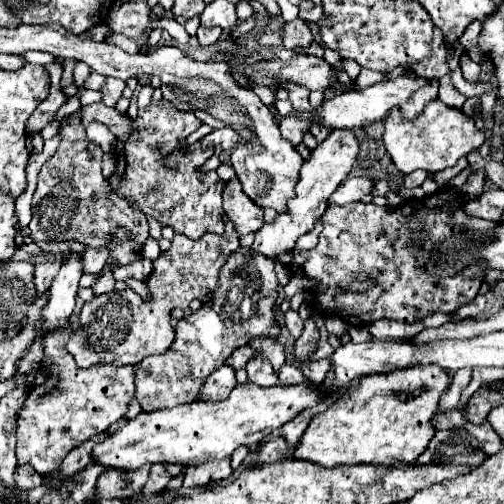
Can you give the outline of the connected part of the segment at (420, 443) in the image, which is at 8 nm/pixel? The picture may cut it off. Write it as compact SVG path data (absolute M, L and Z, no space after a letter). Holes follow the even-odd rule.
M416 365L414 369L404 369L402 373L386 373L386 377L362 377L356 387L350 387L342 397L338 397L324 413L318 413L302 439L298 441L298 449L294 459L308 459L322 467L338 467L338 465L356 465L356 463L372 463L372 465L394 465L396 461L416 461L420 453L426 449L430 437L434 437L436 429L432 425L434 415L440 407L440 397L450 387L450 373L438 369L436 365ZM402 393L408 393L406 399L400 399Z

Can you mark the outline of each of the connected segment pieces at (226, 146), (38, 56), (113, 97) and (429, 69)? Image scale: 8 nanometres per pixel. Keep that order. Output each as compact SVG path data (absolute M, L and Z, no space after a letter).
M230 127L214 129L212 133L208 133L206 137L200 139L200 145L204 149L208 149L208 147L220 147L224 151L230 151L230 149L234 149L236 143L238 143L238 133L234 133L234 129L230 129Z
M29 51L26 53L21 54L24 59L26 59L26 62L29 62L31 64L37 64L37 65L47 65L50 63L56 63L57 59L46 52L39 52L39 51Z
M108 77L104 87L102 87L102 102L108 107L115 107L126 83L118 78Z
M436 27L434 29L434 39L432 39L432 57L426 59L426 77L442 79L448 73L450 73L450 67L448 67L448 45L444 41L444 33Z

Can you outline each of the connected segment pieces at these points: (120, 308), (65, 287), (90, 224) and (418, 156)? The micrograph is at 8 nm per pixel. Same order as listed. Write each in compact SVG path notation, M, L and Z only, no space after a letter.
M226 215L224 221L226 233L222 233L222 237L206 233L202 239L194 241L190 237L182 237L180 233L174 235L172 247L168 251L162 251L160 257L154 259L154 269L146 279L146 283L150 283L152 301L144 301L132 289L124 289L98 295L90 303L84 303L78 331L66 345L66 349L76 359L76 365L138 365L148 355L164 353L174 341L170 311L178 307L187 308L194 297L208 297L208 293L216 287L220 267L226 263L230 253L240 249L240 235L236 233L234 223Z
M82 253L68 255L66 263L62 265L60 273L50 285L50 299L42 311L44 323L38 323L36 329L42 329L42 335L50 333L52 329L64 327L68 317L74 311L74 299L78 293L78 281L82 277Z
M70 115L70 121L74 125L68 125L62 129L62 143L58 147L58 151L44 163L42 171L38 173L38 187L36 193L32 197L32 221L30 221L30 237L34 241L78 241L86 247L104 247L110 241L110 233L118 227L124 225L134 233L134 241L118 245L114 243L114 251L108 257L108 263L118 261L120 265L132 263L138 255L140 249L144 245L144 241L148 239L148 221L146 215L142 215L140 211L132 211L130 205L126 205L126 201L118 201L118 197L114 197L114 193L110 193L110 183L108 179L102 175L102 149L100 145L88 141L84 125L80 125L78 115Z
M436 99L430 101L430 105L426 105L426 109L422 109L422 113L414 119L404 119L396 109L390 111L384 121L382 141L386 145L392 163L400 173L408 175L416 169L426 169L430 173L436 173L446 167L454 167L462 155L468 155L470 151L478 149L484 143L484 133L478 131L472 117Z

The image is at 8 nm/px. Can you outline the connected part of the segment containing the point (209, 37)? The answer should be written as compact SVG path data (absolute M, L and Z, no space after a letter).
M200 27L198 29L198 41L200 41L200 45L210 45L210 43L218 41L220 35L222 35L222 29L218 29L218 27L212 27L212 29Z

